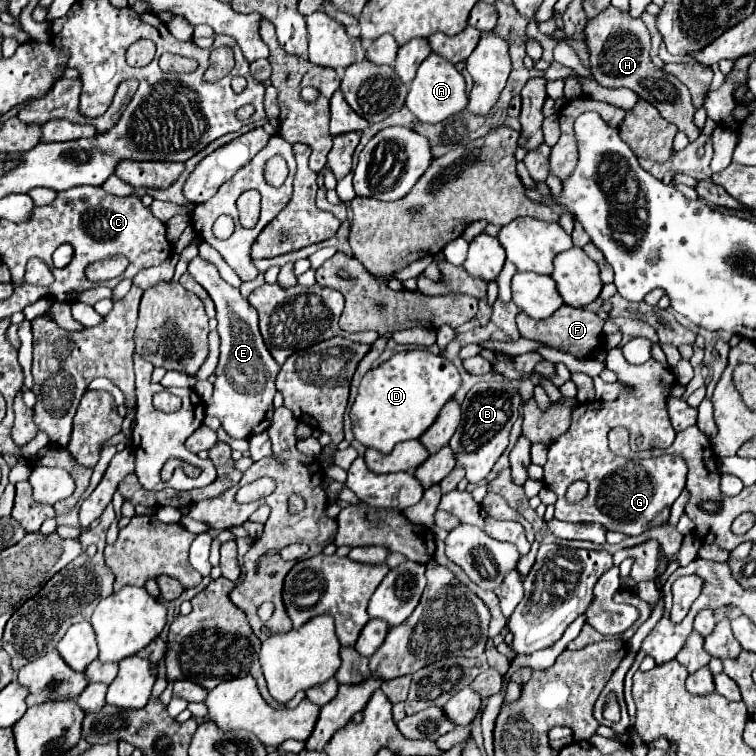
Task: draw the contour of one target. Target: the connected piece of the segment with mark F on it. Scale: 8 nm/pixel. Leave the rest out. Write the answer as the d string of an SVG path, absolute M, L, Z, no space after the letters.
M562 305L558 311L554 311L546 319L532 319L526 313L518 313L516 321L518 321L518 331L522 337L546 343L554 349L562 349L566 353L576 355L578 359L586 359L588 353L592 353L594 349L600 349L604 343L604 333L602 333L604 321L588 309L576 309L570 305Z

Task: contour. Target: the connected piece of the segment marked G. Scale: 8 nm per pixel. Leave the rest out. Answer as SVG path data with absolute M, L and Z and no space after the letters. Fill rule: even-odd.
M618 347L608 351L606 367L616 373L617 381L632 385L634 391L620 395L616 401L594 400L587 402L586 405L580 403L574 409L570 429L548 447L548 461L544 465L544 483L550 491L558 495L556 519L572 523L596 521L604 525L608 531L638 535L648 527L656 527L650 523L660 525L668 521L670 507L684 489L688 467L680 457L674 455L642 459L638 463L628 461L624 457L614 457L614 453L610 453L608 449L606 435L612 427L622 425L630 433L630 446L633 451L670 447L676 437L676 431L670 423L664 397L670 395L670 387L676 383L676 377L670 369L664 369L654 359L641 365L626 363ZM639 435L643 438L642 450L638 450L636 443ZM578 479L584 479L590 485L590 489L582 503L570 505L564 499L564 493L568 485Z

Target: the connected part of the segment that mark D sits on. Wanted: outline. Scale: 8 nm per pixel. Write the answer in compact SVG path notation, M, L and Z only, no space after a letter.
M428 349L398 351L364 375L350 411L354 437L364 447L388 455L398 443L418 439L436 421L440 409L456 395L460 385L460 373L440 355L434 355Z

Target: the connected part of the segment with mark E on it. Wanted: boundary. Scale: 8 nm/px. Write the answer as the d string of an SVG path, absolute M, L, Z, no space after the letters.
M194 257L188 265L190 275L208 291L216 305L218 319L218 335L220 335L220 363L216 367L216 383L214 395L206 405L206 413L218 417L226 433L234 439L248 439L252 435L262 433L264 429L256 429L272 409L272 399L276 393L276 375L280 365L270 355L268 347L258 329L258 313L256 309L240 295L238 289L230 287L216 271L216 267L202 257Z

